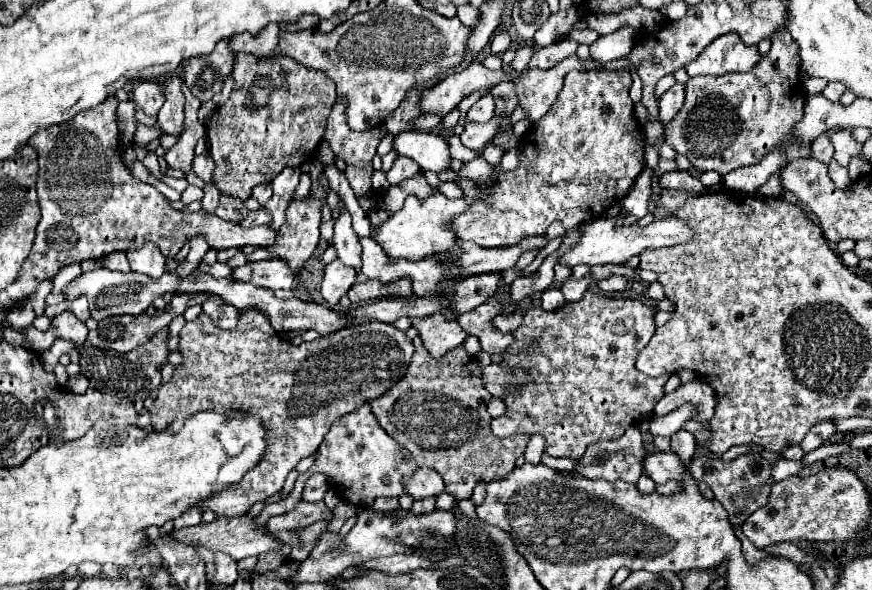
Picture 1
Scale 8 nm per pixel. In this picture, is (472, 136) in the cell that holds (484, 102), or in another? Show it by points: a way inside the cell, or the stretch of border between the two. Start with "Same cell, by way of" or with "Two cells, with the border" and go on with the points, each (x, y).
Two cells, with the border (465, 122), (486, 123), (494, 117), (494, 114), (496, 112)

